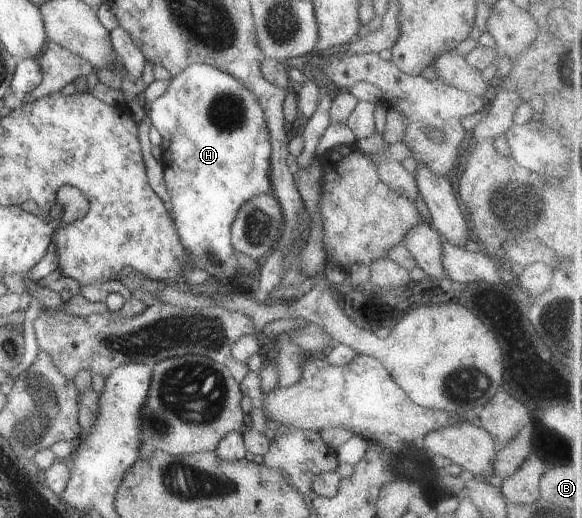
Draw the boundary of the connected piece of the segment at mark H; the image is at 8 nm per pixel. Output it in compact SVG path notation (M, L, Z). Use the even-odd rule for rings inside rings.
M193 64L183 73L170 79L167 91L147 104L152 126L159 131L163 145L164 180L171 197L173 219L181 245L187 249L195 269L209 273L211 278L228 281L243 275L231 243L231 226L243 203L255 195L273 196L271 185L271 144L265 113L259 99L245 89L237 79L209 64Z

